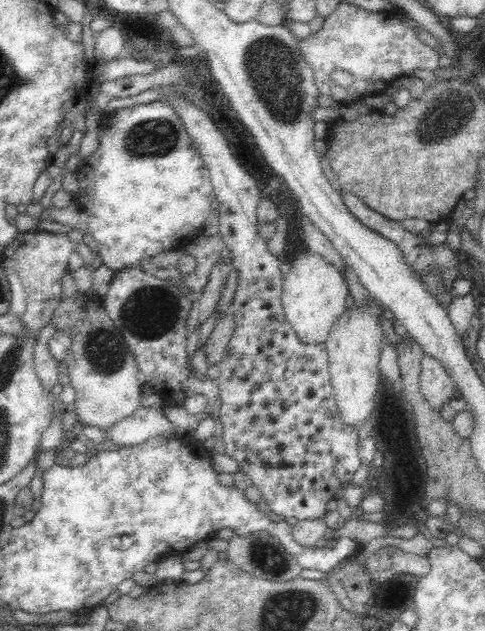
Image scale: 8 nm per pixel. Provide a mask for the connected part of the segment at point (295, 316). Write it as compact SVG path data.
M309 248L299 251L293 261L285 266L281 293L281 304L287 320L305 343L325 342L335 320L345 309L348 287L339 268L331 266L323 256Z

